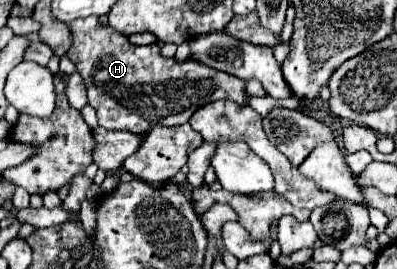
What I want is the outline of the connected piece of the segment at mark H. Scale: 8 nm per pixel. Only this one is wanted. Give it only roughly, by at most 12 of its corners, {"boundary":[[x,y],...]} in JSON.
{"boundary":[[98,16],[68,58],[106,130],[246,104],[240,78],[136,46]]}

